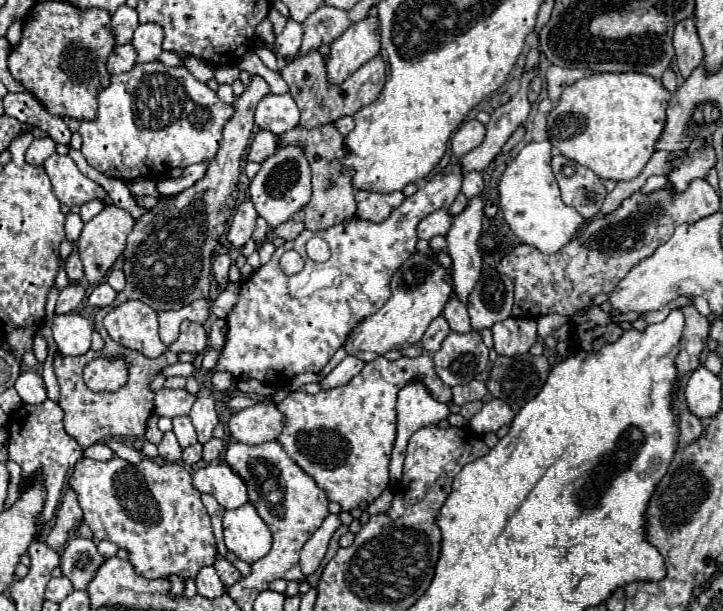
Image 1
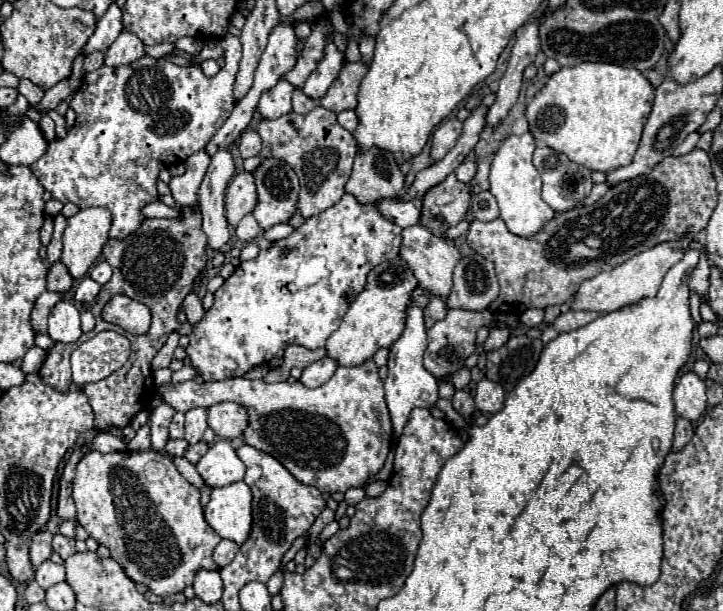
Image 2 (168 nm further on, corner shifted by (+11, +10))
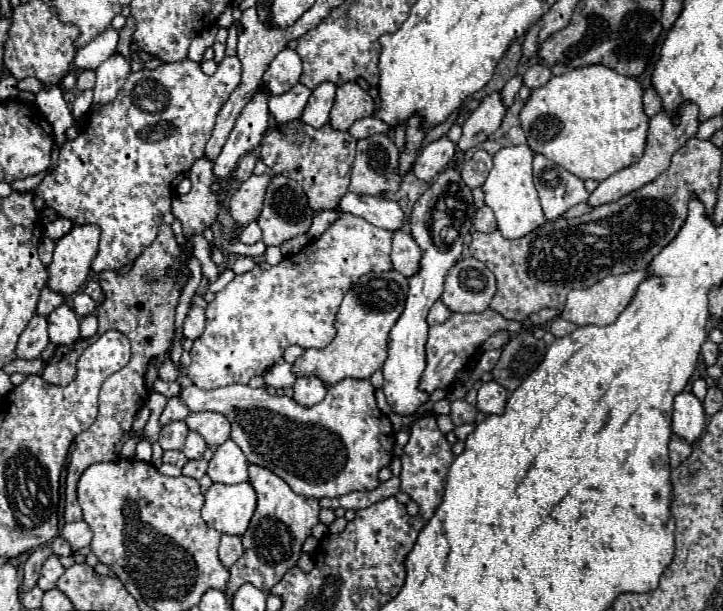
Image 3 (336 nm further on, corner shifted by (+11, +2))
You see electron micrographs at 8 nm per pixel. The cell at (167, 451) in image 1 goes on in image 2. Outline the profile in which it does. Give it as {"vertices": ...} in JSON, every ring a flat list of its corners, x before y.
{"vertices":[[160,403,160,407,156,407,156,411,150,415,150,431,152,431,152,449,154,451,162,451,164,445,168,443,168,425,170,425,174,413,176,413,176,409,172,409,172,405]]}

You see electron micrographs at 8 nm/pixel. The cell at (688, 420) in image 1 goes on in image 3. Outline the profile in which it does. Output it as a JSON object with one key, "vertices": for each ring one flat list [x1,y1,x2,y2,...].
{"vertices":[[676,435,670,439,670,465,672,467,680,465,686,457,690,457,690,453,692,453,692,445,690,443,686,443,684,439,680,439]]}

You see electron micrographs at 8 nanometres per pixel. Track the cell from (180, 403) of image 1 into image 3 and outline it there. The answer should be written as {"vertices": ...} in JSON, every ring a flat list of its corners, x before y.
{"vertices":[[342,379,328,389,326,397,320,403,312,407,302,407,286,395,270,395,264,387,252,389,238,383,210,391,192,385,182,389,180,399,186,403,190,413,224,413,232,423,232,441,242,449,246,459,282,477,290,489,302,497,322,499,342,497,352,491,372,491,378,487,378,471,392,461,394,429,390,419,376,405,374,385,370,379]]}

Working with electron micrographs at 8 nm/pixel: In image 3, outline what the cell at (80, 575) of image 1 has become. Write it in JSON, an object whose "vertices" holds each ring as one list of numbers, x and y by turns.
{"vertices":[[56,537,52,541,52,551,58,555,58,557,68,557,72,555,72,547,68,545,68,541,64,537]]}

